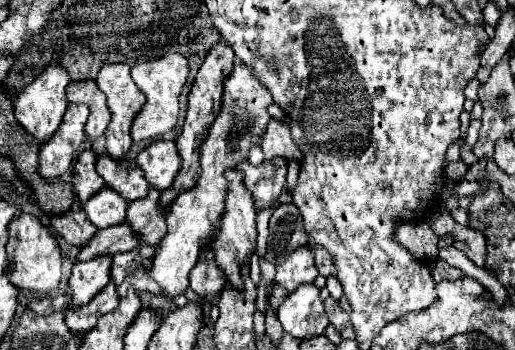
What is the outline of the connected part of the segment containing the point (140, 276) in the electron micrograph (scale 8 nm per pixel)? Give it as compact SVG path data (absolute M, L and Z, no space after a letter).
M139 266L135 273L129 275L123 283L117 287L117 293L120 297L123 297L127 294L129 286L132 286L136 290L145 290L145 292L151 292L152 294L163 295L163 291L160 286L155 282L148 274L148 272Z

